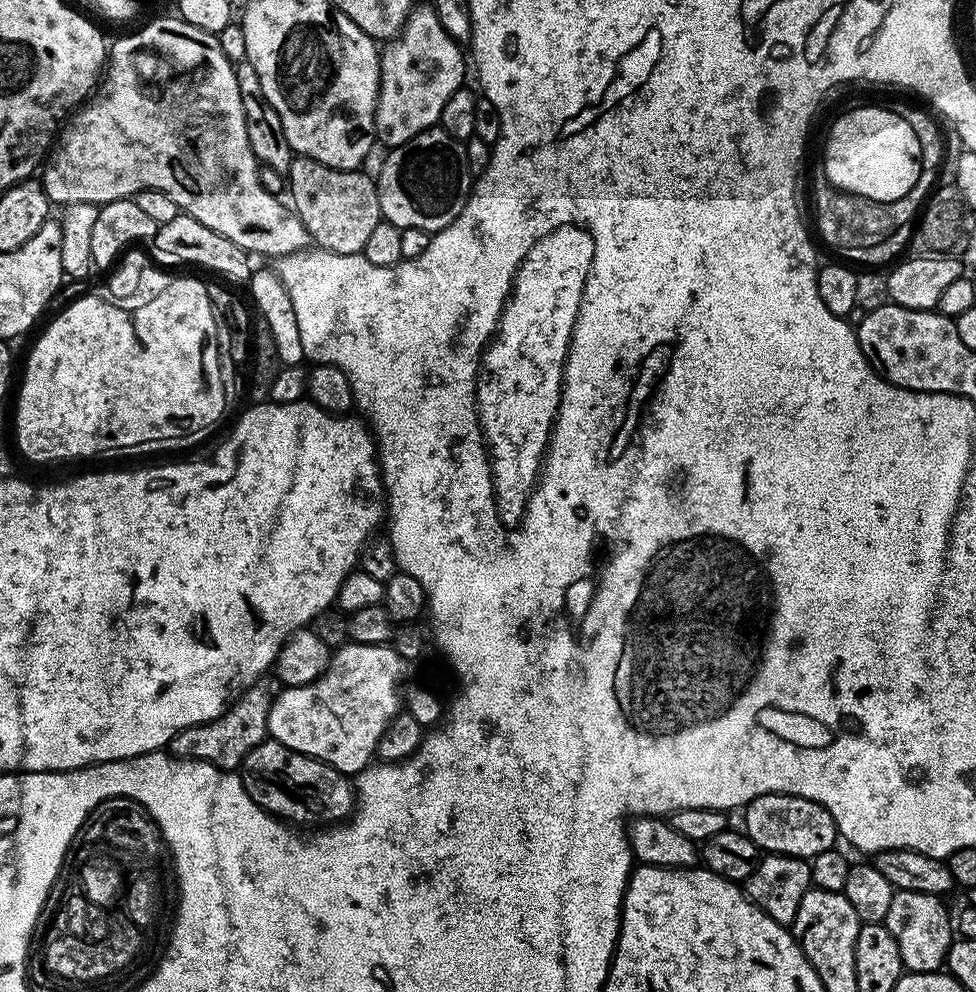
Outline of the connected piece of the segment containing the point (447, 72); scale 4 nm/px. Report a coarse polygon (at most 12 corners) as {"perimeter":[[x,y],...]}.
{"perimeter":[[428,2],[383,45],[376,138],[439,125],[463,47]]}

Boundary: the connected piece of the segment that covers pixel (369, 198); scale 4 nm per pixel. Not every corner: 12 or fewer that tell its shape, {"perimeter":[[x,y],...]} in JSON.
{"perimeter":[[297,155],[286,174],[309,241],[361,255],[376,181]]}

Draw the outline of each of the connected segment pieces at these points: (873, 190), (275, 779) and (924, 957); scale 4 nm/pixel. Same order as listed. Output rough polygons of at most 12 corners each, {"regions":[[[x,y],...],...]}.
{"regions":[[[856,108],[828,132],[834,188],[904,198],[918,149],[893,109]],[[271,738],[238,775],[246,794],[293,826],[354,811],[354,784]],[[897,891],[883,925],[907,971],[938,972],[954,943],[939,895]]]}

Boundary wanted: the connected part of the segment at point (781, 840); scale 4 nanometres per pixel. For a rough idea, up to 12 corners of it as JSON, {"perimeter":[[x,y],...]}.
{"perimeter":[[771,792],[751,800],[743,831],[764,854],[811,858],[833,848],[818,802]]}

